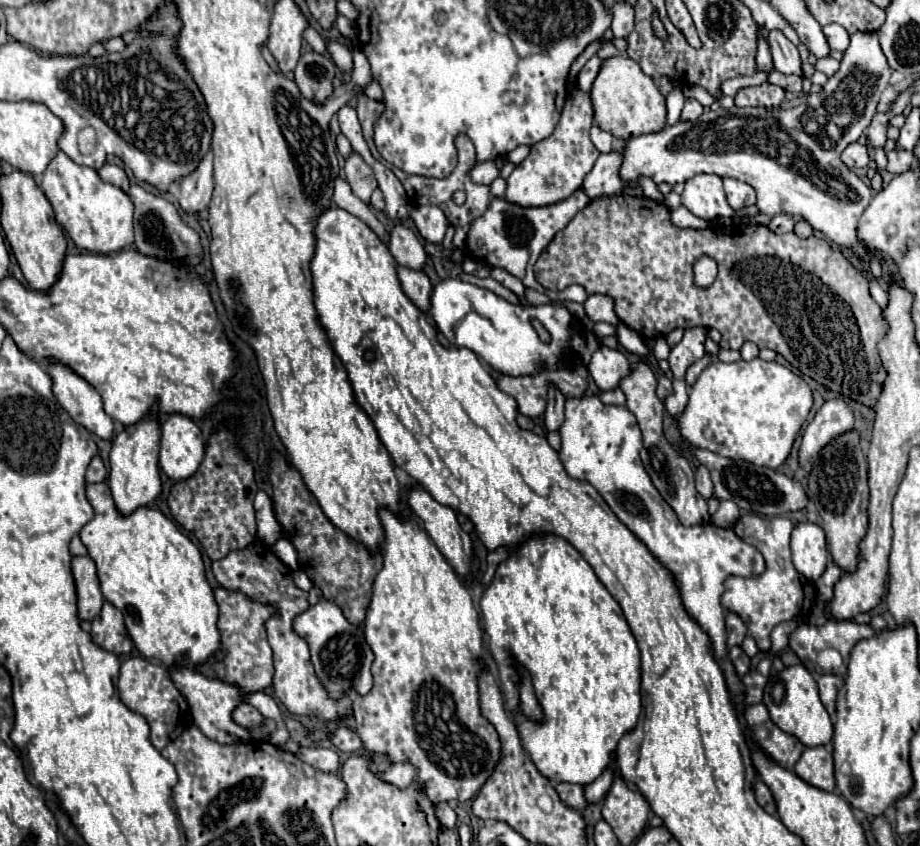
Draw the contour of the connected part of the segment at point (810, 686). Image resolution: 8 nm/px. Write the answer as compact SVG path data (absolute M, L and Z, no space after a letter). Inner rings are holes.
M795 665L795 667L787 667L781 673L773 675L765 687L765 695L763 695L763 703L769 709L769 715L773 719L773 723L797 737L803 745L807 747L819 747L819 745L827 745L833 737L833 723L829 713L825 711L821 699L819 699L819 691L817 691L817 683L815 679L809 675L809 671L803 665Z

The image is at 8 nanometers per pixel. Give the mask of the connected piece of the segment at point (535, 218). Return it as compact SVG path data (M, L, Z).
M581 189L575 191L565 201L545 205L545 207L521 207L521 205L515 205L515 203L511 203L507 199L491 197L487 211L481 217L477 217L471 223L469 231L467 231L465 251L467 251L469 257L473 257L477 261L483 261L489 267L505 269L513 277L521 279L525 283L525 287L531 287L531 289L535 289L539 293L545 293L551 299L567 299L567 301L583 303L587 299L587 291L581 285L569 285L567 289L563 289L559 293L547 291L545 287L541 287L535 281L533 265L541 257L543 249L553 241L553 235L557 235L575 217L575 213L581 211L587 203L589 203L589 197Z

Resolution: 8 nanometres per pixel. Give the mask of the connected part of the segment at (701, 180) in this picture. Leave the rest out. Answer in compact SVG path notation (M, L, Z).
M695 175L685 183L685 191L681 193L683 205L697 217L705 221L713 221L717 217L735 217L735 211L729 207L725 199L723 179L717 175Z

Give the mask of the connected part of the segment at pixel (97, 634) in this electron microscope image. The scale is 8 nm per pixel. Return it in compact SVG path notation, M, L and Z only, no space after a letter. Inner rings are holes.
M107 601L99 617L93 621L91 637L99 647L117 655L127 655L133 649L133 641L123 623L123 613Z

